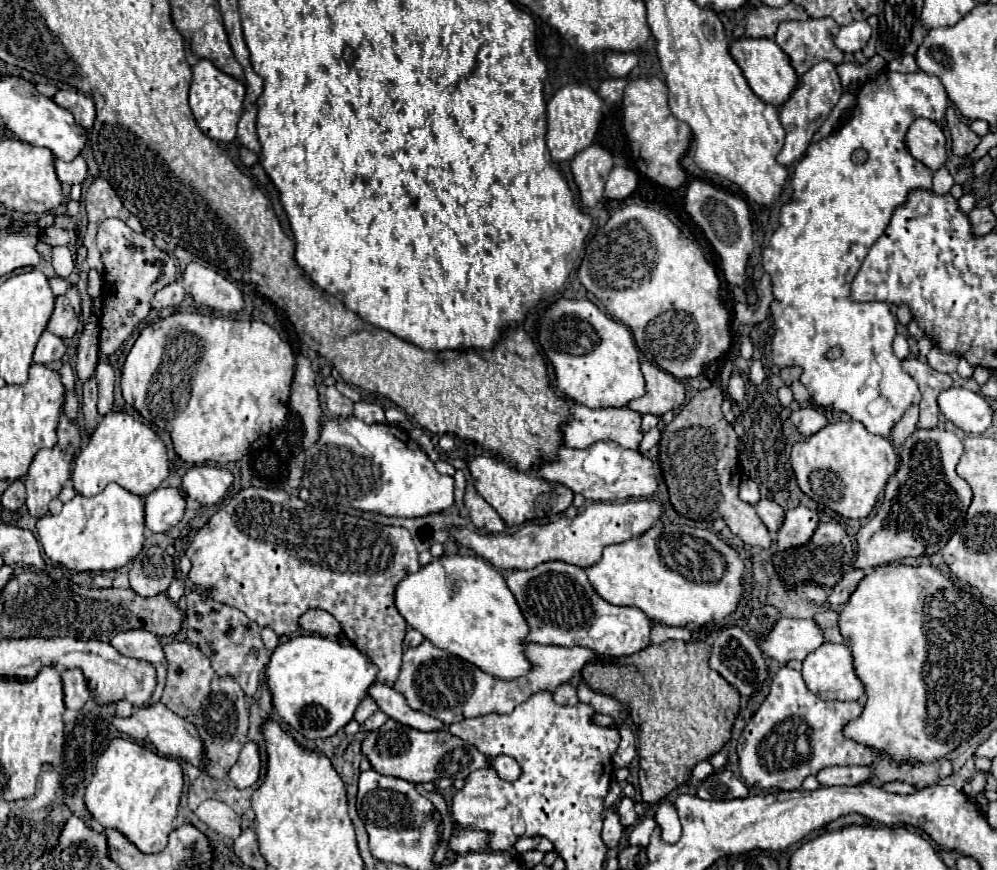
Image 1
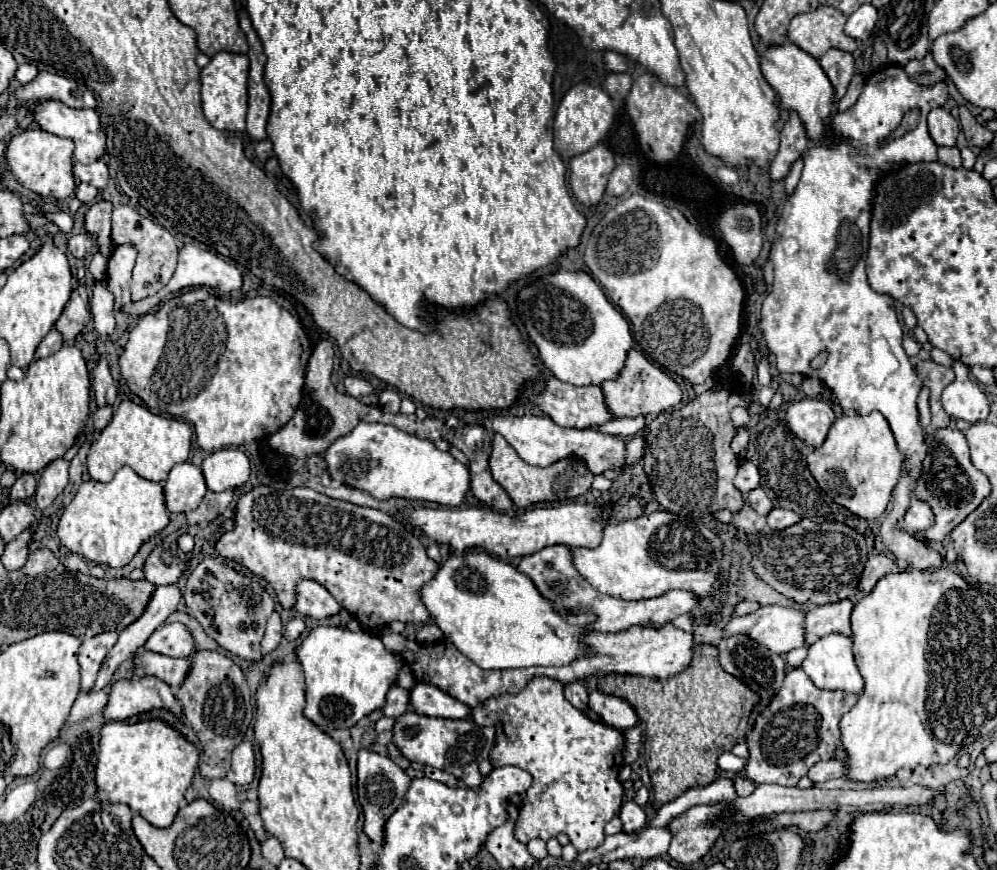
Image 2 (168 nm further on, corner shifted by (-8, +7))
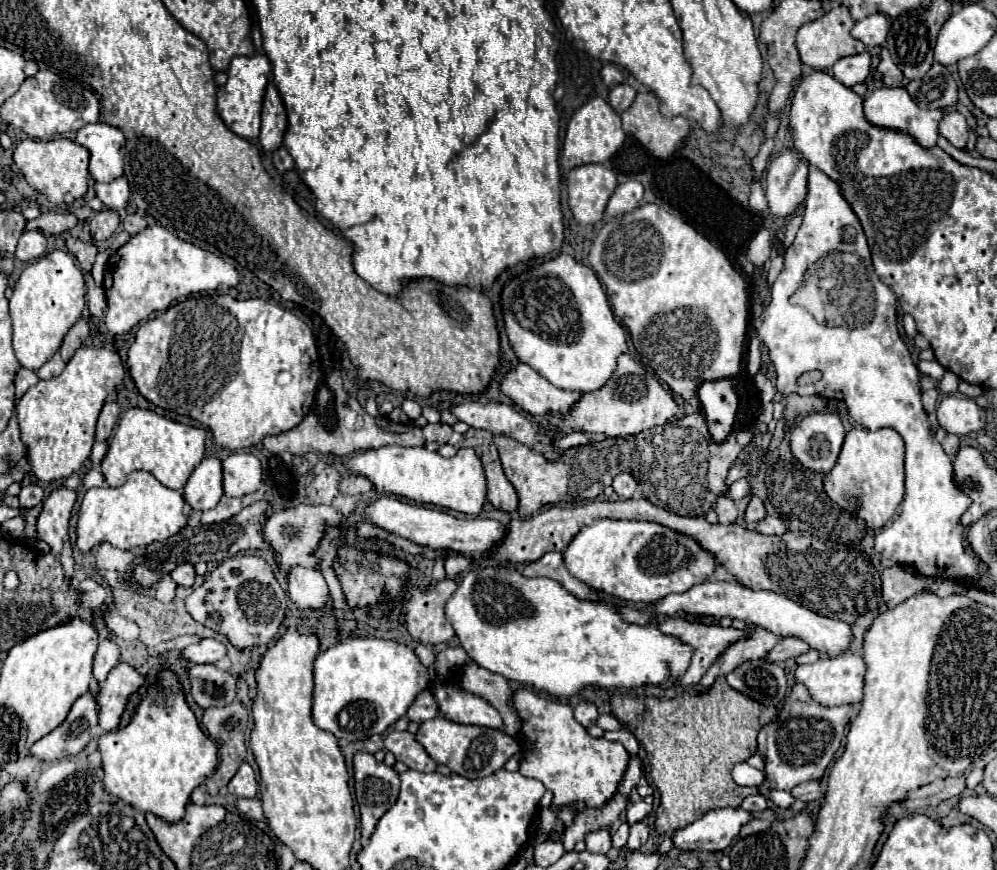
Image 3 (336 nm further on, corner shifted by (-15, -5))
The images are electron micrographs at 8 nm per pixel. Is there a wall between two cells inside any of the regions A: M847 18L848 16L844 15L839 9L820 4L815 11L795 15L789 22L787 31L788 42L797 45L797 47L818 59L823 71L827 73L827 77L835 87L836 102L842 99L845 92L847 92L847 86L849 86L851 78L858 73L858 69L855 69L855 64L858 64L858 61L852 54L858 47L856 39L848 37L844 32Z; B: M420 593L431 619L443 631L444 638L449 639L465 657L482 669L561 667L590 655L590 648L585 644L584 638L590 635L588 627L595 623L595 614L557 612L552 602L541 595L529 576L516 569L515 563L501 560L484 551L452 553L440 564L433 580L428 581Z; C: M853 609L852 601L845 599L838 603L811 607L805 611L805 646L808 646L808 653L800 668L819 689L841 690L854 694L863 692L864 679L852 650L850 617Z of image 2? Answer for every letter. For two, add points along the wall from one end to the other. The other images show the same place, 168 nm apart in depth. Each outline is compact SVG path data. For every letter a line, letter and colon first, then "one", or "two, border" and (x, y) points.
A: two, border (851, 53), (832, 47), (818, 60)
B: one
C: two, border (851, 638), (845, 634), (833, 632), (822, 636), (808, 646)

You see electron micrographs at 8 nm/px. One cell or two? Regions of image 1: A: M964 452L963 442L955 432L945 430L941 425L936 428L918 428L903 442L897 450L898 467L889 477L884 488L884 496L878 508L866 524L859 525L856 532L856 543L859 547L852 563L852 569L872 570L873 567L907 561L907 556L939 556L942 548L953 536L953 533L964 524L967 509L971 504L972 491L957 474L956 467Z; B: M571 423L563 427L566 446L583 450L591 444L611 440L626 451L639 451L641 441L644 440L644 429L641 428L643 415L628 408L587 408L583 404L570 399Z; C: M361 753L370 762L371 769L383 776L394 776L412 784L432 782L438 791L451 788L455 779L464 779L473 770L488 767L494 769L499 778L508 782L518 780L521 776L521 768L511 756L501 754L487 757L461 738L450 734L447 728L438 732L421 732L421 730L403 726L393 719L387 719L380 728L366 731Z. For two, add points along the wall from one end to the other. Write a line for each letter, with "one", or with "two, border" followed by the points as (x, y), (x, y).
A: one
B: one
C: one

